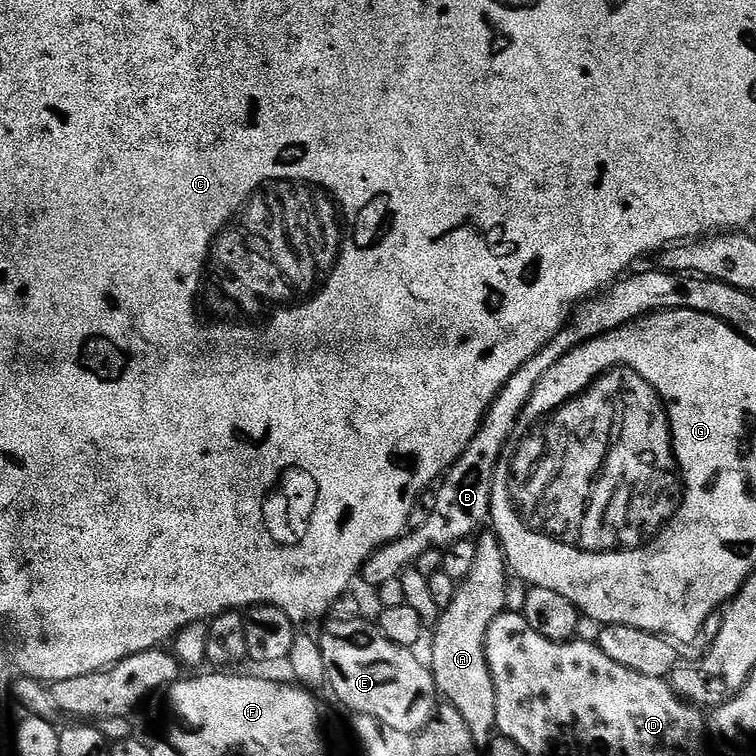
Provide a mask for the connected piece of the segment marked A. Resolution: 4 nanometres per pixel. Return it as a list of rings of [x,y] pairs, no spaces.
[[[481,531],[474,543],[474,570],[466,579],[459,581],[454,602],[441,611],[434,625],[436,633],[432,636],[430,667],[437,693],[443,699],[445,696],[450,707],[462,714],[477,746],[484,746],[497,731],[494,678],[486,658],[486,634],[490,630],[490,622],[505,612],[510,572],[508,561],[504,559],[504,547],[495,531]]]

